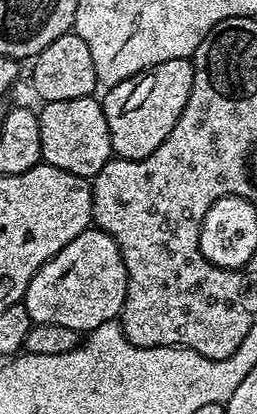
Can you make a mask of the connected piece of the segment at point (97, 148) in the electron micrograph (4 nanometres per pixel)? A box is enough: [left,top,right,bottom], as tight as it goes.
[37,96,114,179]

